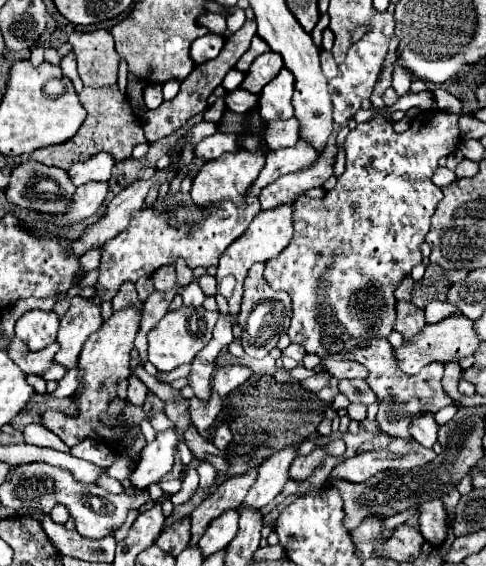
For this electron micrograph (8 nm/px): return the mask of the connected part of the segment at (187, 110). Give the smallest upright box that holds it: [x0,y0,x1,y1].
[142,21,256,143]

